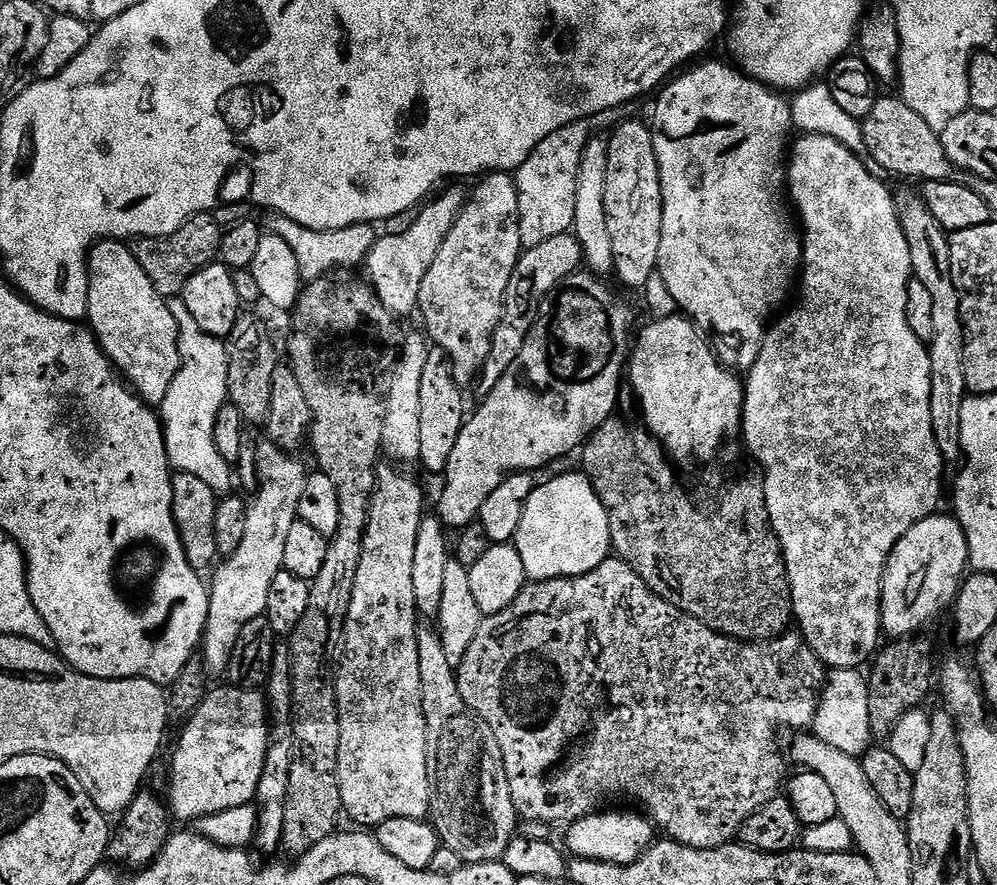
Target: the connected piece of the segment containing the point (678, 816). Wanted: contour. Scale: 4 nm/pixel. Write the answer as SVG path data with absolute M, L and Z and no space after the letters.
M615 558L602 561L594 570L590 570L581 576L567 576L561 580L537 580L529 583L524 591L518 594L518 598L514 598L514 602L510 602L510 606L506 606L502 611L496 612L492 616L483 617L481 625L478 626L478 632L473 641L470 642L469 649L466 650L466 654L462 658L459 668L455 669L455 673L458 690L461 691L462 698L485 720L487 725L494 730L495 737L498 738L498 743L502 748L502 758L505 759L510 790L513 792L514 806L525 821L539 822L549 826L564 823L567 825L571 821L580 820L583 816L590 816L593 812L603 809L605 807L604 800L610 799L611 796L625 796L628 800L640 800L641 806L639 805L639 807L643 809L648 819L659 831L660 828L664 831L665 837L675 840L677 844L685 844L691 848L723 848L725 844L733 843L739 837L740 828L746 822L746 818L750 818L759 808L766 806L766 802L770 802L775 796L781 795L786 784L786 775L784 776L786 756L785 753L784 756L780 753L780 744L776 741L776 731L780 727L800 728L796 730L811 729L815 720L815 712L819 708L820 693L823 691L826 681L826 665L821 662L816 651L808 645L799 631L789 630L784 635L777 636L775 640L759 642L745 642L723 636L721 632L715 632L713 628L706 626L698 618L686 614L678 606L666 602L657 592L653 592L627 559L615 560Z

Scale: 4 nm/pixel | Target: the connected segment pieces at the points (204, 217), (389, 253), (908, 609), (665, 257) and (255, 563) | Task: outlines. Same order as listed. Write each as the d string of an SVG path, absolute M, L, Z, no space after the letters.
M198 212L184 221L184 225L174 234L137 239L131 245L130 252L134 263L146 270L146 278L150 278L154 290L158 290L158 294L165 298L176 298L183 293L186 282L190 282L194 274L198 274L207 264L213 263L219 257L222 228L237 224L236 220L221 220L219 223L215 215Z
M447 188L443 189L445 192L437 200L429 199L419 209L420 217L404 233L398 236L381 235L369 250L366 279L380 301L397 318L405 318L404 316L410 315L411 312L413 315L417 311L422 278L426 278L426 270L434 266L434 258L438 258L438 250L442 250L442 242L446 242L446 234L450 234L454 222L460 217L460 211L464 209L466 192L460 188Z
M933 514L922 522L915 524L888 555L888 565L884 567L884 583L880 585L880 622L885 633L892 638L908 638L919 628L927 626L931 620L936 620L944 611L953 607L961 583L969 567L968 539L962 530L960 521L955 515L940 516Z
M728 63L729 65L699 64L695 65L697 68L693 72L685 71L680 74L685 74L685 76L677 75L675 79L665 83L659 89L658 95L655 97L655 99L657 98L656 117L650 120L654 154L657 155L664 202L662 240L658 249L657 269L662 282L666 282L670 294L674 294L677 309L697 328L707 330L709 333L712 331L720 339L719 359L729 369L747 370L754 366L764 341L764 334L773 323L774 317L785 307L784 299L787 298L792 283L794 283L793 288L797 283L798 273L801 271L804 259L802 232L790 211L789 201L786 199L786 157L790 152L788 132L793 131L791 107L787 99L784 101L780 97L783 95L779 91L769 88L767 84L762 84L759 80L753 80L751 76L744 75L739 67L733 66L731 63Z
M264 442L256 449L256 469L258 478L254 495L248 510L246 534L236 553L223 561L224 565L215 569L216 577L210 580L208 597L208 621L204 627L202 641L202 661L209 673L227 673L228 663L242 626L254 618L265 615L266 598L274 578L282 571L282 553L286 547L286 537L290 526L298 518L298 502L302 498L302 486L306 486L309 473L289 453L271 442Z

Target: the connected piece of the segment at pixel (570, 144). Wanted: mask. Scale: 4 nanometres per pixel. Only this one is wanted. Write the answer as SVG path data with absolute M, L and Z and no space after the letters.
M620 105L600 111L564 127L544 138L531 152L530 157L513 173L518 193L519 242L521 249L528 251L542 245L547 239L569 233L575 215L575 199L578 196L578 169L582 154L595 135L596 128L612 130L629 119L629 107Z

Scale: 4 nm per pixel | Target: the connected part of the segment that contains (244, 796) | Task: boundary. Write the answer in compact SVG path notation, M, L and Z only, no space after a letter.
M239 686L214 687L204 697L192 716L183 725L184 733L172 752L172 765L168 768L168 798L166 805L169 813L177 820L195 822L220 811L234 807L251 805L256 798L256 783L263 770L269 743L269 712L265 693L260 690Z

